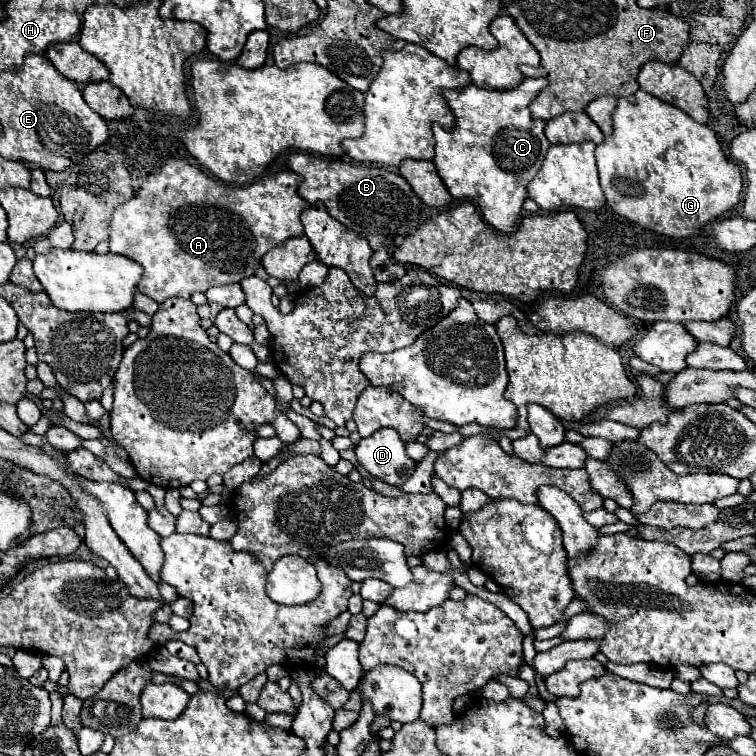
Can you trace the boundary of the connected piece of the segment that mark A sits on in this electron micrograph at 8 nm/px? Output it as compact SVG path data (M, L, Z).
M171 158L157 174L149 176L137 196L115 208L109 234L111 252L123 254L143 266L143 280L139 280L137 288L157 304L173 296L189 298L193 292L205 292L209 286L241 282L245 276L257 272L265 252L287 238L303 234L299 214L309 204L297 194L299 182L295 172L281 170L273 176L263 176L259 182L237 188L221 180L215 182L185 160Z

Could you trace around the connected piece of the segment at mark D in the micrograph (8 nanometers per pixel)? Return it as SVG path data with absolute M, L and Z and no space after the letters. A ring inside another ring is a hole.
M381 428L369 438L361 438L355 454L371 476L391 486L401 486L415 470L415 462L405 454L405 444L393 428Z

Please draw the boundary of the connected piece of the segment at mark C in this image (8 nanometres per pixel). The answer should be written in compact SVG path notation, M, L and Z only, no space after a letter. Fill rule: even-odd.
M523 78L517 88L511 90L487 90L473 84L467 84L459 90L443 90L443 96L455 116L455 126L451 130L443 130L441 126L433 126L435 136L435 158L433 164L437 172L457 200L471 200L483 214L483 218L497 230L509 232L515 226L515 220L521 212L521 204L527 198L527 182L537 174L541 162L547 154L549 140L543 134L545 122L533 120L529 112L531 100L547 86L545 78Z

